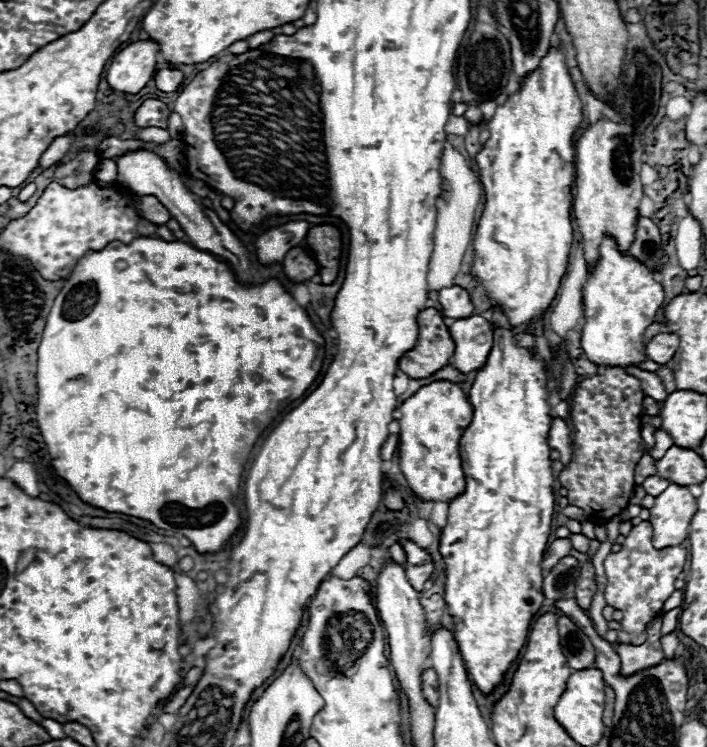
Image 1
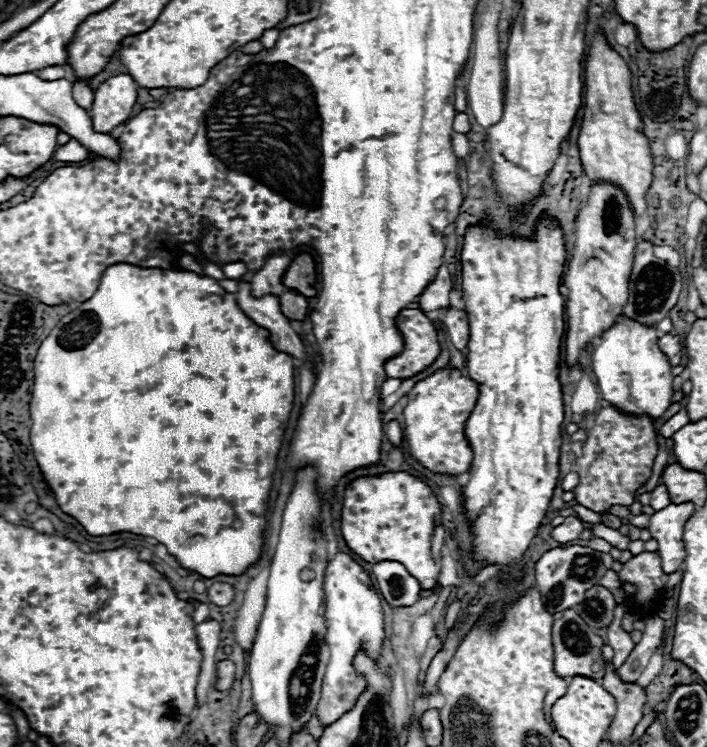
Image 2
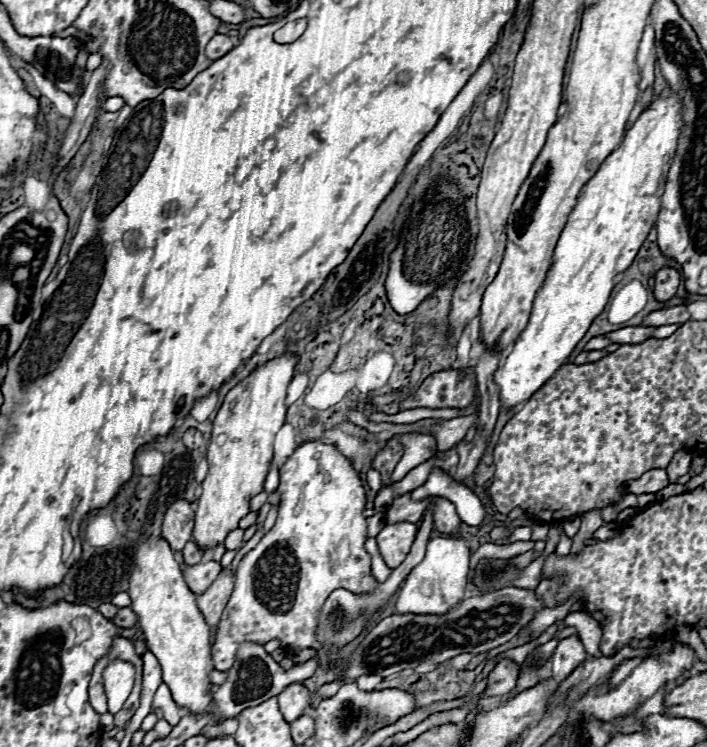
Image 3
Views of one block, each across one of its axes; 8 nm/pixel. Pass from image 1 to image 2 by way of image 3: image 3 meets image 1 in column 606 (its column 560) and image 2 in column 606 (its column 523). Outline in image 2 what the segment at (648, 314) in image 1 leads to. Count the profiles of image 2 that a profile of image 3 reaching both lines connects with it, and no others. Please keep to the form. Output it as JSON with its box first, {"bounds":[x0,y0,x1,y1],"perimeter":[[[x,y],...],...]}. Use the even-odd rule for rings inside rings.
{"bounds":[592,318,674,420],"perimeter":[[[620,318],[612,328],[608,328],[594,352],[592,352],[592,370],[598,382],[598,390],[602,400],[612,404],[624,414],[632,416],[650,416],[658,420],[672,404],[674,388],[672,388],[672,366],[658,348],[656,328],[644,328],[642,324],[632,324],[630,320]]]}

